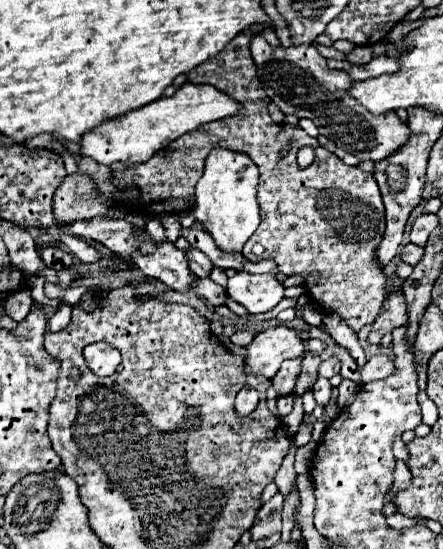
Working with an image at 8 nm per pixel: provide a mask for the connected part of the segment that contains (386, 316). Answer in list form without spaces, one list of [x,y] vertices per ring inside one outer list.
[[[401,289],[389,291],[389,295],[385,297],[385,303],[381,307],[381,315],[377,315],[377,319],[373,323],[373,331],[369,333],[369,341],[377,345],[385,333],[391,333],[393,329],[405,325],[407,321],[409,321],[409,317],[407,317],[403,291]]]

